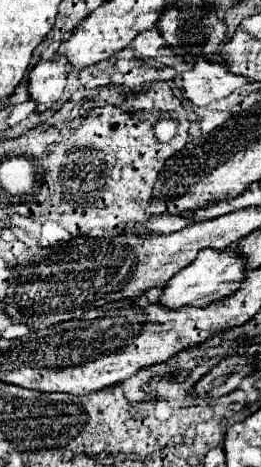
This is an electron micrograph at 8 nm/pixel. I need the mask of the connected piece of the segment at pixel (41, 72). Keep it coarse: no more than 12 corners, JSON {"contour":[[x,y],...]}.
{"contour":[[39,61],[29,73],[29,99],[45,113],[61,97],[71,65]]}

